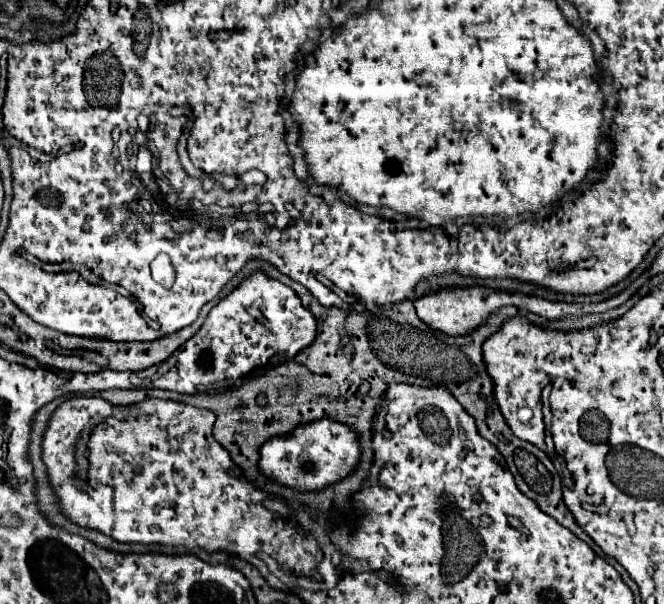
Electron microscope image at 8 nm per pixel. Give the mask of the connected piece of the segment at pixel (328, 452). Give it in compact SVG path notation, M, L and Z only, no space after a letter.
M315 421L315 425L301 425L301 429L295 429L295 435L291 437L275 437L275 441L267 441L261 451L259 469L263 469L267 477L293 489L315 491L347 477L355 469L359 453L357 435L347 429L347 425L335 425L335 421Z

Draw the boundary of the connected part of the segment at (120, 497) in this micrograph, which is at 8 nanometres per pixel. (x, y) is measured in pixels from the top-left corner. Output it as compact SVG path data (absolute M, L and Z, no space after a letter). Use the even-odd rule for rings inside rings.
M73 397L63 401L47 421L42 443L42 458L61 513L65 513L71 523L97 529L119 543L159 543L171 547L197 545L207 553L225 551L233 555L263 551L279 563L281 571L293 571L295 575L321 581L317 567L323 561L323 553L317 541L303 535L295 523L281 523L279 515L263 505L263 491L243 477L229 453L213 439L215 420L216 414L210 410L163 399L145 399L131 407L115 407L101 397ZM105 413L111 415L101 417L91 425L85 451L89 459L89 473L81 481L75 469L71 469L75 465L73 453L80 433L93 417Z

